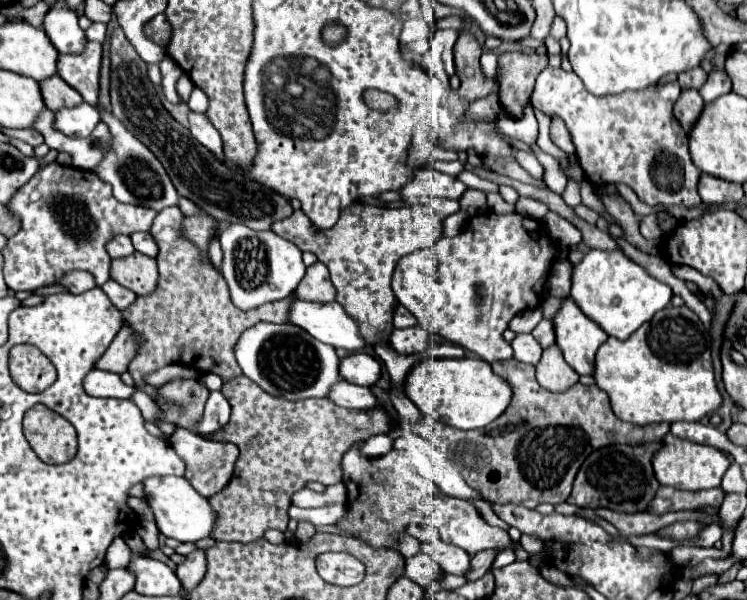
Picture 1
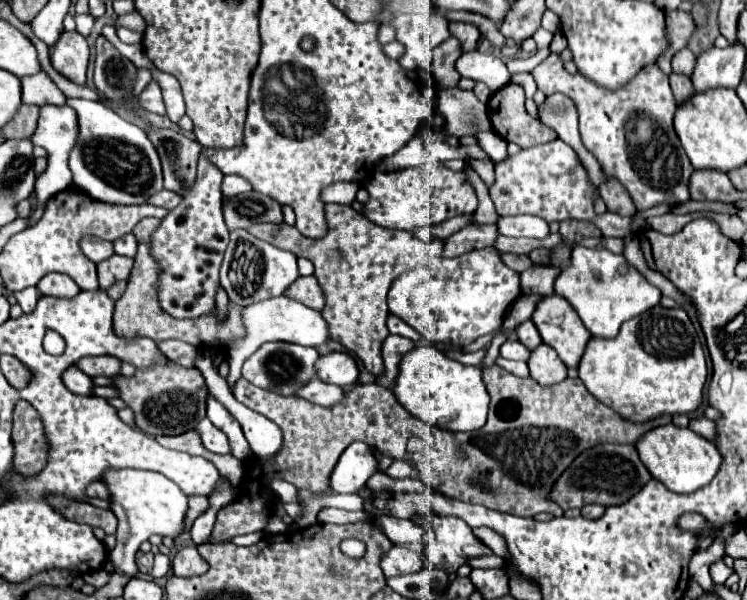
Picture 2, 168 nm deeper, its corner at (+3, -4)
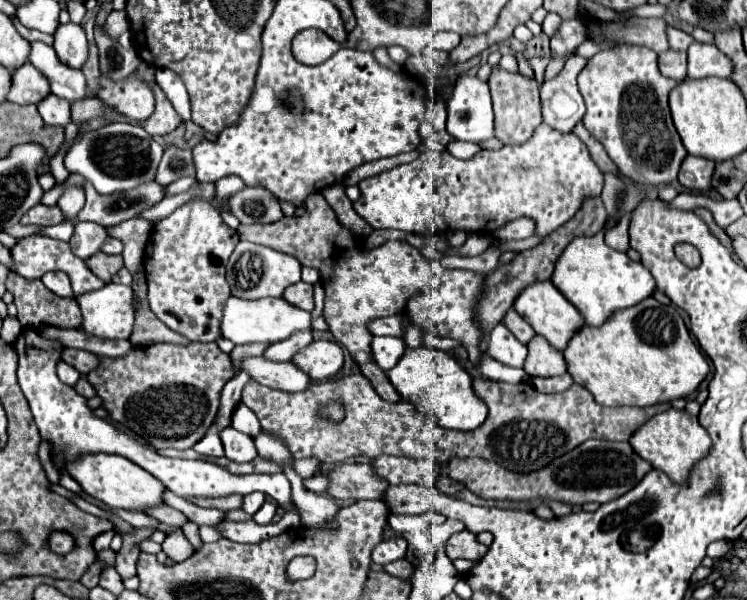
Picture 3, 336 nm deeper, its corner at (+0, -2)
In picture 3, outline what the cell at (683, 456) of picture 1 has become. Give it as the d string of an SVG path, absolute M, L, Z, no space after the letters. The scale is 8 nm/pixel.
M668 409L668 413L660 413L656 417L652 417L648 423L644 423L644 427L640 431L636 431L636 435L630 439L630 445L654 469L664 471L674 483L686 485L690 479L692 467L698 461L702 461L704 457L708 457L712 439L706 433L706 429L698 423L696 417L690 417L686 411Z

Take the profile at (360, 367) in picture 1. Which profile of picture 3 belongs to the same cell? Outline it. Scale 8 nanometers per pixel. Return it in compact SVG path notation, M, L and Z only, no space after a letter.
M312 341L304 351L300 351L300 355L296 355L296 365L312 375L314 381L326 381L342 371L344 351L336 341Z

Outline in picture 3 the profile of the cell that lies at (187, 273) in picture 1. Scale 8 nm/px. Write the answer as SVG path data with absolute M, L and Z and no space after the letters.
M134 217L134 219L122 221L114 227L108 227L108 235L124 241L124 263L132 275L136 275L142 267L144 245L148 241L150 231L152 231L152 223L148 223L146 219L140 219L140 217Z

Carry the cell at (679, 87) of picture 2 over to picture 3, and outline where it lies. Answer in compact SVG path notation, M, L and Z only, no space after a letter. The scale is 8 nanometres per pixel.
M666 51L664 55L658 55L658 65L660 65L660 71L674 79L676 83L682 83L682 79L686 79L686 55L680 55L680 53L672 53L672 51Z

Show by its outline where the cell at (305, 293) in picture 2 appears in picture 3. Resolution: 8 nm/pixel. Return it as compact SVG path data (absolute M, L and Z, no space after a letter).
M298 281L294 285L290 285L284 295L284 299L288 299L292 305L304 309L304 311L312 311L314 309L314 285Z

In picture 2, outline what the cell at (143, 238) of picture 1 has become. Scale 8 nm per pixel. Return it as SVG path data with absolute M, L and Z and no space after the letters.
M133 233L125 235L125 237L119 237L117 241L113 241L113 247L115 247L115 253L117 255L125 255L125 257L133 257L137 253L137 239Z

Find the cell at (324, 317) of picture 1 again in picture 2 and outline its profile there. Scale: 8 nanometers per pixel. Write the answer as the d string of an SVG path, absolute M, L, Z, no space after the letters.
M285 295L271 297L271 299L265 299L265 301L243 307L241 309L241 321L243 321L243 327L245 327L245 335L241 337L241 341L233 341L233 345L229 345L229 349L227 349L227 363L229 363L227 385L229 385L229 389L233 389L235 381L239 381L243 361L249 355L253 355L261 345L265 345L269 341L285 341L285 343L299 343L299 345L317 347L317 345L323 345L329 339L327 323L321 317L321 313L315 311L315 309L309 309L303 303L293 301Z

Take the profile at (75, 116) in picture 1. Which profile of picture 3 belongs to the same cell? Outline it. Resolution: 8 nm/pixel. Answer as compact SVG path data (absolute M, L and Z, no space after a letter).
M48 95L44 101L38 103L38 111L48 125L58 125L66 127L72 117L70 117L70 103L66 99L60 99L56 95Z

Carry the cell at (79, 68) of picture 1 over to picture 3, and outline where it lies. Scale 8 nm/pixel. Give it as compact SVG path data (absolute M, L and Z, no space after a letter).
M72 21L60 25L54 33L54 51L60 63L72 69L82 69L88 61L88 43L84 29Z

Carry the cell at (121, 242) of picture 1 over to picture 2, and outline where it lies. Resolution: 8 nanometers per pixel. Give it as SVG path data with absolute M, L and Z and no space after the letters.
M83 237L81 241L81 251L85 253L85 257L89 257L93 263L99 263L103 259L109 259L113 255L113 245L111 241L101 241L99 237Z

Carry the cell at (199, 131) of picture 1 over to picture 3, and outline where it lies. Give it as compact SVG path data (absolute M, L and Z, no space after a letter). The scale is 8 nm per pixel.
M190 199L170 217L158 221L148 239L144 261L152 313L190 341L216 341L220 337L224 303L230 297L224 267L238 241L236 231L222 221L210 199Z

